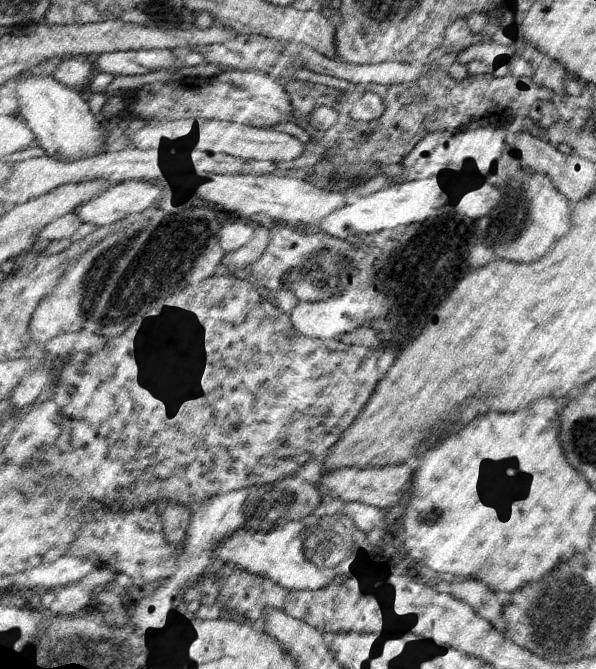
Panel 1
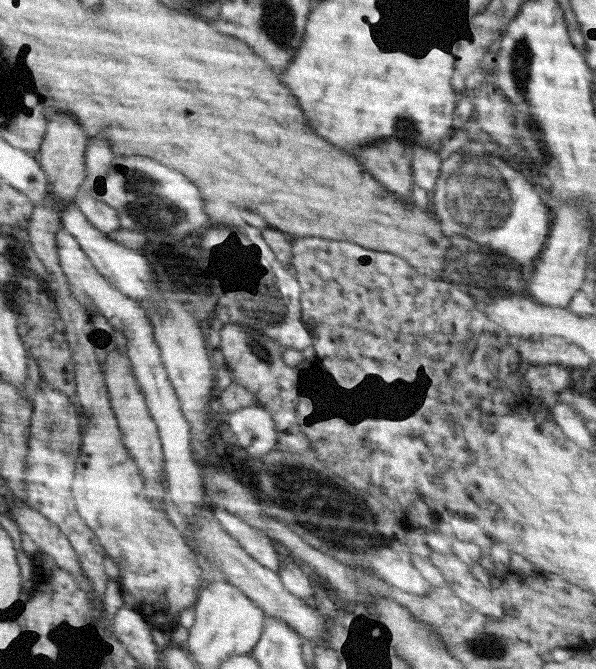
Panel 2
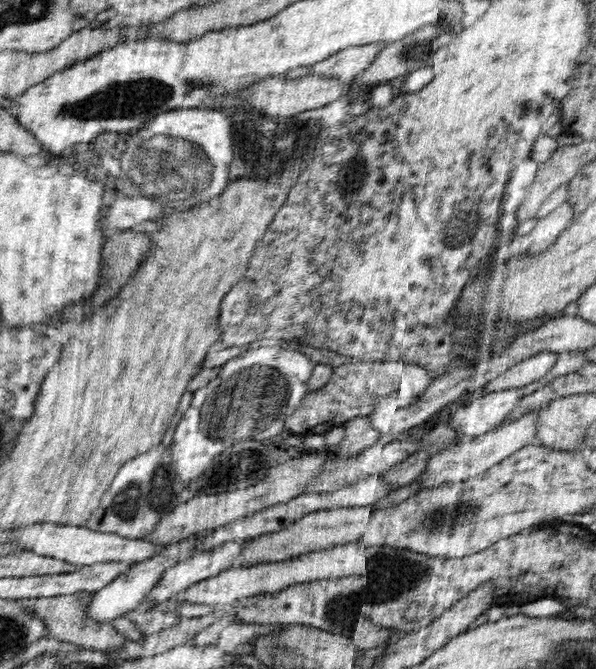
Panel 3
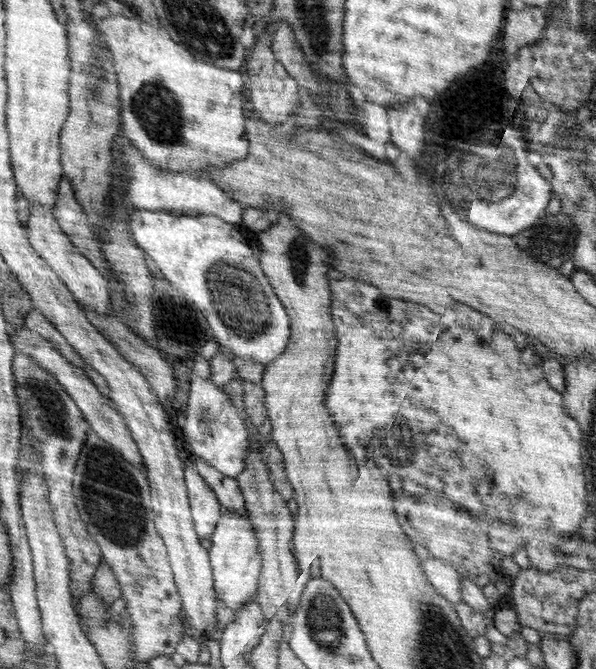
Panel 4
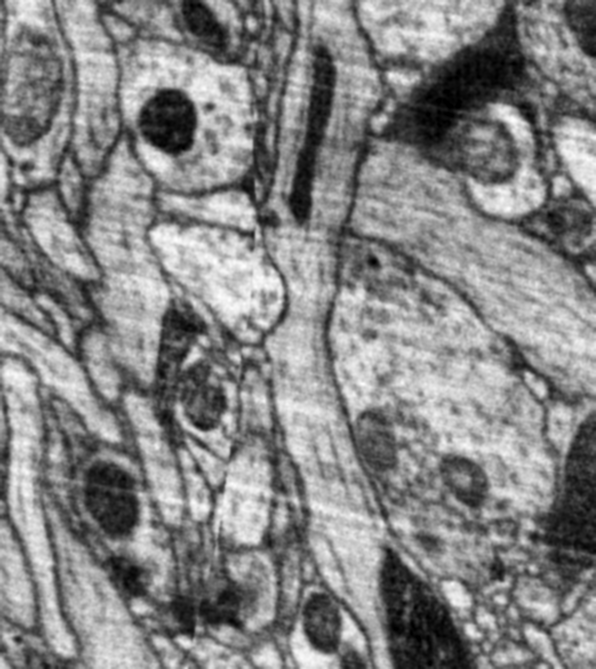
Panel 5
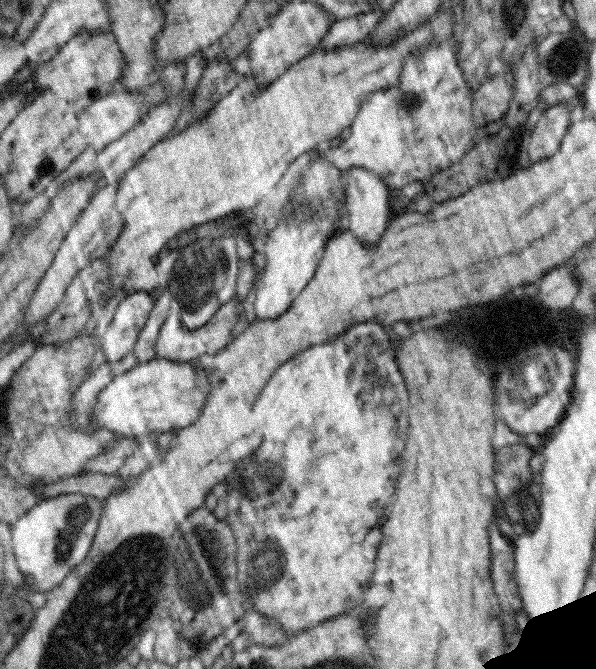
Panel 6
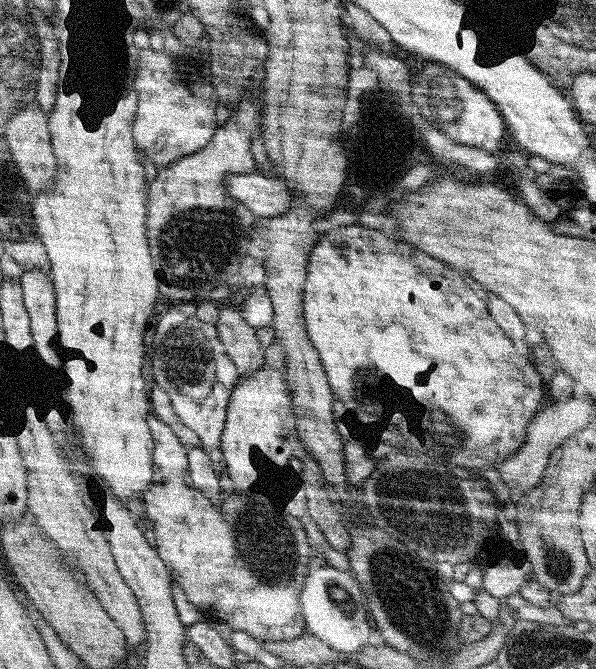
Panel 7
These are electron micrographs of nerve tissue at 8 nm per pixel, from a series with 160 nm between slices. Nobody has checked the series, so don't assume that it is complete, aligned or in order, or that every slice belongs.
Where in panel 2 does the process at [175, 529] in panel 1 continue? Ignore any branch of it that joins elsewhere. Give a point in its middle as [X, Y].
[535, 350]

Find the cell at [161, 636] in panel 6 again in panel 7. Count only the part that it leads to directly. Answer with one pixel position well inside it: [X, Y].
[501, 581]

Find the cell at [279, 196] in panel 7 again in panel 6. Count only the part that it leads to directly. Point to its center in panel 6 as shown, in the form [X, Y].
[368, 198]

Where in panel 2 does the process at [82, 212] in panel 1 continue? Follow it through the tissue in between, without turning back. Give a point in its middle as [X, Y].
[260, 547]

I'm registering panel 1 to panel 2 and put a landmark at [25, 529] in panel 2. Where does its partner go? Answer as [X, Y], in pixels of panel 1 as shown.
[244, 15]

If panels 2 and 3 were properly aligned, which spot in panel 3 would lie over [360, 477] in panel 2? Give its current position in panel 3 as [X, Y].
[450, 285]

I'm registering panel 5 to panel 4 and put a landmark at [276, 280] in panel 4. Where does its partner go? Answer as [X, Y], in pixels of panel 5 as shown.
[281, 251]

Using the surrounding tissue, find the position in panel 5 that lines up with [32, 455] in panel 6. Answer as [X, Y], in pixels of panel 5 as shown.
[251, 607]

